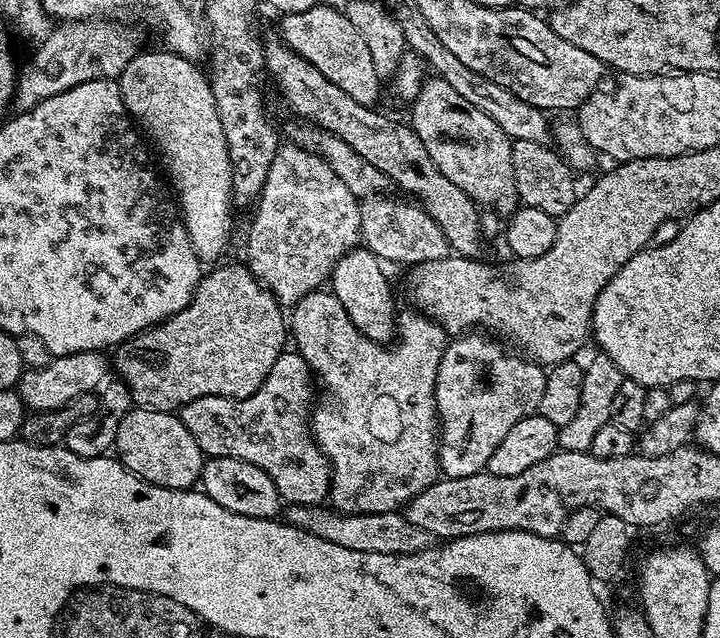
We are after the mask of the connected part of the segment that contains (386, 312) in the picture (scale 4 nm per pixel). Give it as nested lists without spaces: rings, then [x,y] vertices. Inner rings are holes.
[[[357,246],[340,258],[332,268],[330,290],[342,303],[346,314],[350,316],[350,320],[354,322],[354,326],[357,326],[360,332],[366,334],[372,341],[389,343],[395,337],[396,309],[394,310],[394,296],[390,282],[382,268],[382,262],[377,259],[375,254],[363,246]]]

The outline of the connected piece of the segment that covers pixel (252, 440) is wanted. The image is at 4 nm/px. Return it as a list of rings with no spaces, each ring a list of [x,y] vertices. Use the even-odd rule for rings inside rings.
[[[285,350],[278,358],[278,362],[274,362],[270,374],[266,374],[266,382],[262,382],[262,386],[258,386],[258,390],[254,390],[250,398],[241,400],[225,396],[194,398],[194,402],[186,402],[186,406],[178,410],[178,415],[182,426],[190,430],[194,442],[198,442],[205,457],[229,456],[242,458],[242,462],[254,462],[254,466],[270,474],[270,482],[274,482],[285,505],[323,505],[329,499],[332,490],[332,467],[328,464],[324,451],[312,439],[310,431],[310,405],[314,400],[312,384],[314,385],[313,374],[299,352]]]

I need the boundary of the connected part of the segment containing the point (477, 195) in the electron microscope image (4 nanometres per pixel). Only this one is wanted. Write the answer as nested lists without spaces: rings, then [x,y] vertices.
[[[439,78],[425,79],[410,109],[411,128],[426,146],[437,170],[481,209],[493,208],[501,218],[511,216],[520,204],[514,180],[513,139],[507,136],[498,122],[473,103],[466,102],[449,82]]]

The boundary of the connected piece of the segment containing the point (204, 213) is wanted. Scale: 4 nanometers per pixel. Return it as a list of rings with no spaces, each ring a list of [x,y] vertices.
[[[167,50],[159,51],[133,55],[130,66],[126,66],[126,70],[118,77],[120,93],[124,105],[128,107],[128,115],[139,125],[143,135],[156,143],[196,256],[208,262],[223,252],[232,230],[232,167],[226,148],[226,134],[222,132],[222,118],[218,116],[218,106],[214,102],[212,85],[208,83],[207,75],[201,69],[199,72],[196,69],[199,67],[193,61]]]

